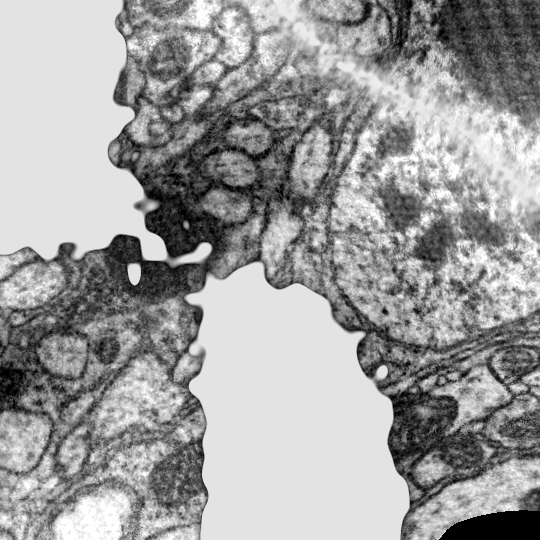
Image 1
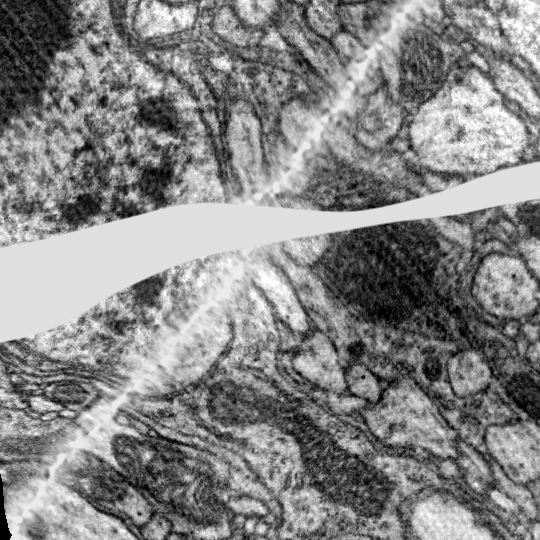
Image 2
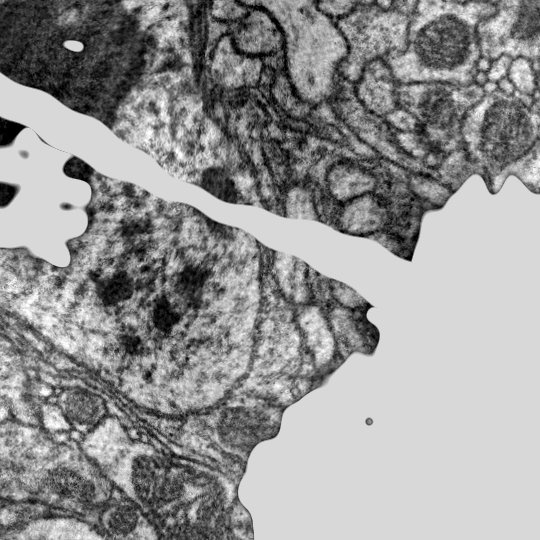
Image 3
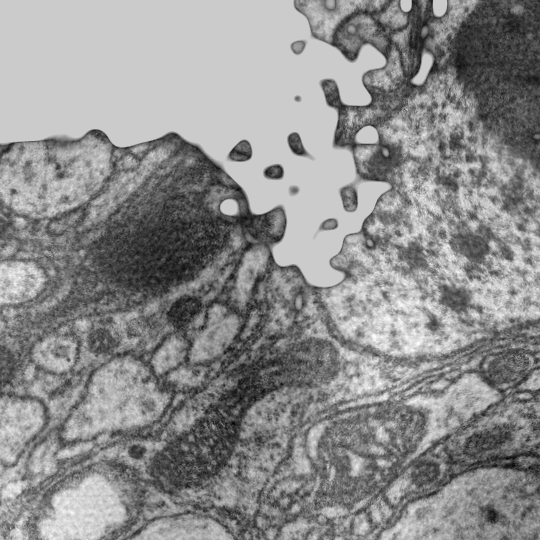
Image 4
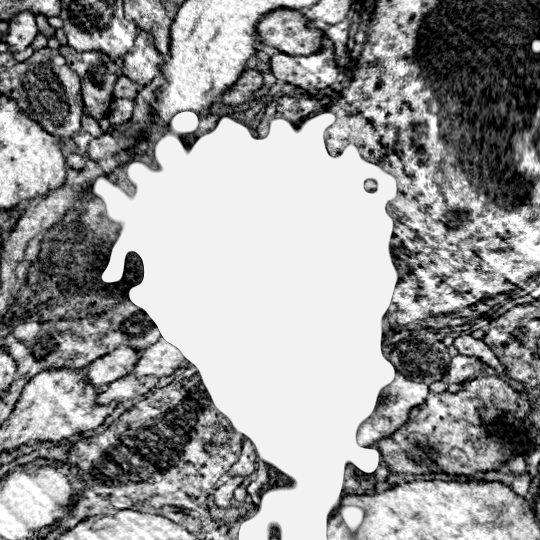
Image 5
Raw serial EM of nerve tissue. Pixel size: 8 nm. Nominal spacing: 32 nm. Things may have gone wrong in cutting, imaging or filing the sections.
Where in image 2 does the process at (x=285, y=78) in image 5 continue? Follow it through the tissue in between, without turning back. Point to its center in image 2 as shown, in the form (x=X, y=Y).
(x=153, y=19)

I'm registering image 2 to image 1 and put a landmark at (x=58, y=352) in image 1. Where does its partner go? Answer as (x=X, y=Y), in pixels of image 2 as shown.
(x=472, y=368)

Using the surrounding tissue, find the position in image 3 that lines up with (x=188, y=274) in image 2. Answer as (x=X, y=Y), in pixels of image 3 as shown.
(x=204, y=321)

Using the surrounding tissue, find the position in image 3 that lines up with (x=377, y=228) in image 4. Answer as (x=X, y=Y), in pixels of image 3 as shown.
(x=203, y=292)

